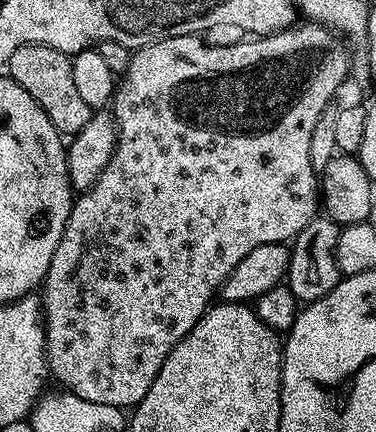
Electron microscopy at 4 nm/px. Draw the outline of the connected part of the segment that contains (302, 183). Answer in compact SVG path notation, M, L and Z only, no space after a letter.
M311 21L297 22L285 31L276 31L272 35L248 37L245 38L245 43L203 43L202 40L203 38L200 35L179 35L169 39L160 39L148 47L142 47L131 52L128 68L119 76L116 84L116 94L112 96L110 104L110 112L116 120L116 148L109 159L109 163L102 169L101 175L97 177L92 187L75 196L66 221L66 229L62 233L62 241L58 241L58 249L54 249L54 257L50 261L48 275L44 278L42 284L42 292L44 291L44 295L42 294L44 347L48 350L48 369L51 378L53 380L57 379L58 382L62 383L60 385L66 384L64 382L68 379L68 370L72 367L73 355L76 358L76 386L74 386L74 392L83 400L92 401L97 405L108 405L121 409L135 408L136 404L142 401L142 397L146 397L150 385L154 385L154 377L158 373L158 369L162 369L162 361L166 361L166 357L170 357L174 345L178 345L178 341L182 341L182 337L186 337L186 333L190 333L190 329L194 329L194 325L203 317L205 311L213 306L214 300L217 298L215 295L218 295L225 281L234 273L238 261L242 261L242 257L246 257L246 253L250 253L250 249L258 249L258 245L287 244L289 241L295 240L296 236L302 233L302 229L306 229L306 225L310 225L312 220L317 218L318 208L322 203L321 192L318 190L318 173L310 165L310 137L314 133L314 125L318 125L318 117L322 117L324 110L333 102L332 98L339 93L344 78L350 75L353 70L354 59L348 56L347 45L349 46L349 44L335 30Z

